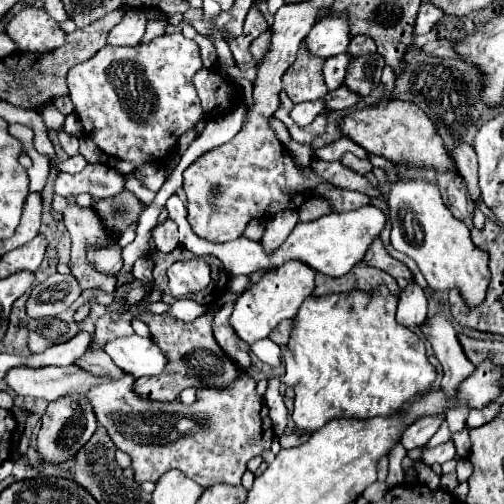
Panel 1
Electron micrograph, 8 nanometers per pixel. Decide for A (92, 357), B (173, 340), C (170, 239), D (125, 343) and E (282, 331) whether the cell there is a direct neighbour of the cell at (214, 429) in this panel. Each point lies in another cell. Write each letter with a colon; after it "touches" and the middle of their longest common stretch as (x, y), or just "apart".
A: touches (95, 373)
B: touches (149, 397)
C: apart
D: touches (131, 374)
E: apart

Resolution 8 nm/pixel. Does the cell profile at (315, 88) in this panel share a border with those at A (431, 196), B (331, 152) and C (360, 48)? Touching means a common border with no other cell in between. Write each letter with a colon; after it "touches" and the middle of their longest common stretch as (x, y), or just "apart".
A: apart
B: apart
C: apart

